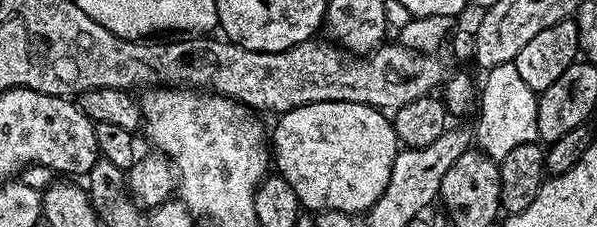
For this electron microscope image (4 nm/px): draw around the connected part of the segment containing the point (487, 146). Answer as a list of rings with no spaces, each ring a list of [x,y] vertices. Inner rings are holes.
[[[511,63],[495,66],[487,70],[488,77],[482,81],[478,93],[478,113],[480,122],[474,125],[474,141],[480,152],[499,163],[514,147],[522,147],[522,143],[530,143],[538,138],[538,125],[535,123],[538,114],[536,92],[526,83],[522,83],[522,75],[518,75],[518,67]]]

